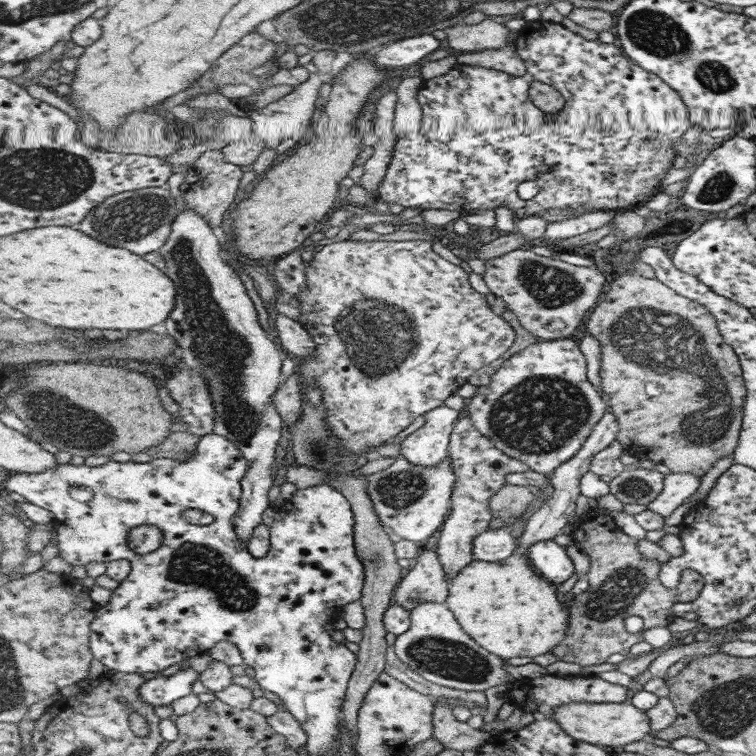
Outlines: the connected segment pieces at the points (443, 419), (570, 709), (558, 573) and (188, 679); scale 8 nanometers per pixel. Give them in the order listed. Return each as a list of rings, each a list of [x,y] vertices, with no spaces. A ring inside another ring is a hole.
[[[445,405],[427,412],[423,426],[403,440],[401,456],[424,467],[438,465],[449,458],[451,435],[463,413]]]
[[[631,701],[625,703],[570,702],[558,706],[551,717],[556,719],[569,736],[599,747],[624,747],[627,744],[641,742],[640,740],[648,740],[652,732],[647,711],[637,708]]]
[[[542,540],[534,544],[529,551],[530,560],[535,568],[556,584],[569,580],[575,574],[573,560],[565,547],[553,540]]]
[[[191,667],[177,670],[175,674],[161,674],[148,680],[140,688],[140,699],[155,706],[170,705],[189,696],[193,692],[193,684],[200,679]]]

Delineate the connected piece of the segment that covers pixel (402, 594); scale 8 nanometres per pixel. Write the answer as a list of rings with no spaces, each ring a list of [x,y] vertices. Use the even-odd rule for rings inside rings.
[[[421,549],[409,572],[402,578],[394,594],[394,604],[413,612],[418,604],[436,602],[444,604],[450,590],[443,563],[436,550]]]

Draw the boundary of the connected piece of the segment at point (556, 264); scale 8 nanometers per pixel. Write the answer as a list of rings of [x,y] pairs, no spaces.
[[[523,248],[508,252],[499,258],[485,262],[486,271],[484,280],[490,288],[490,292],[500,296],[507,304],[507,308],[513,311],[521,324],[541,340],[557,340],[568,338],[581,326],[587,312],[599,302],[599,296],[603,294],[603,282],[607,284],[607,278],[597,268],[585,268],[585,266],[573,266],[569,262],[561,261],[555,256],[539,256],[530,248]]]

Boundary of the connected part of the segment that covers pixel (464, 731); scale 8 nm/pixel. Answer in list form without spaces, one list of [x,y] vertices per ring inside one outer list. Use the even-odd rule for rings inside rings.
[[[445,699],[435,703],[433,738],[441,742],[447,750],[477,752],[489,742],[488,740],[492,737],[489,733],[469,726],[468,722],[460,721]]]

